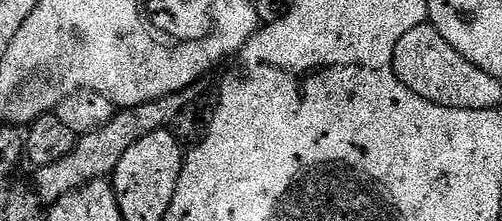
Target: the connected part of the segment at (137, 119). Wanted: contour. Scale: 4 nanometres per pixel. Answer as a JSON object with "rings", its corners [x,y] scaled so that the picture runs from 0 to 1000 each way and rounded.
{"rings":[[[373,416],[349,421],[275,484],[239,493],[227,520],[227,538],[211,557],[211,575],[195,575],[195,593],[165,606],[153,633],[147,683],[131,701],[131,719],[116,719],[116,738],[100,738],[92,756],[70,769],[74,873],[70,887],[82,914],[88,905],[96,910],[94,919],[110,919],[149,873],[151,860],[165,855],[177,819],[213,805],[231,765],[243,701],[259,665],[267,665],[275,629],[291,629],[291,611],[307,611],[307,593],[343,575],[343,561],[357,538],[359,507],[373,484],[375,434]]]}

